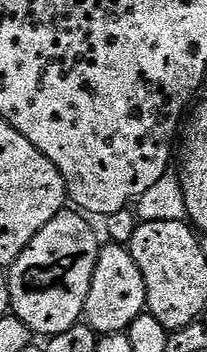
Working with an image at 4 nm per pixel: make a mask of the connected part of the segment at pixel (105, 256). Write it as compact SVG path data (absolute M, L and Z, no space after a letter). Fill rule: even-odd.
M110 244L99 247L96 270L92 274L92 286L86 299L85 323L99 334L122 334L129 329L137 316L143 315L146 307L146 287L140 274L140 266L132 258L129 247Z

